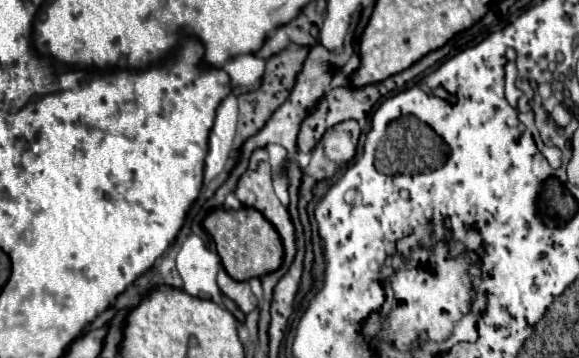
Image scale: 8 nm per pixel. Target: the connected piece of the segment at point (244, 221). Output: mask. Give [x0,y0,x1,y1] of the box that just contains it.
[204,207,284,281]

